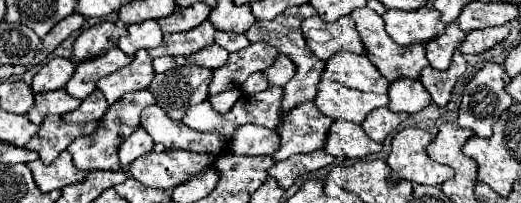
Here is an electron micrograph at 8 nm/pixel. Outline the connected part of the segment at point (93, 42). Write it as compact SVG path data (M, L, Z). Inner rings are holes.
M109 21L97 23L97 25L81 31L73 45L73 59L85 61L85 59L103 55L105 51L113 49L117 45L117 39L125 33L127 33L125 25L117 25L117 23L109 23Z

